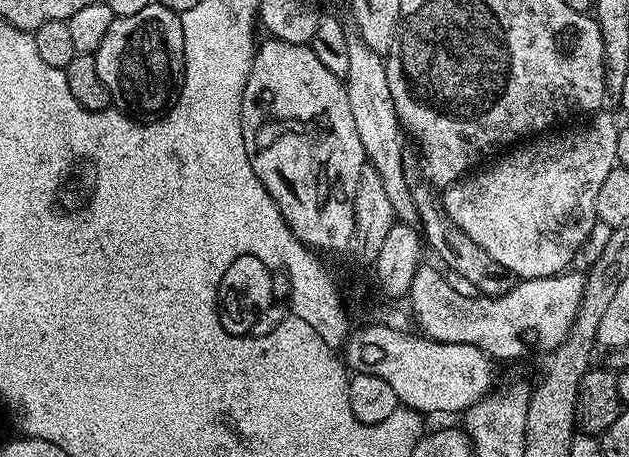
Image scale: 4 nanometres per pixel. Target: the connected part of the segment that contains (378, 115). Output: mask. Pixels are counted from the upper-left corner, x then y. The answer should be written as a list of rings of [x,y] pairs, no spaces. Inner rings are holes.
[[[348,32],[346,36],[346,53],[350,56],[350,68],[346,79],[348,95],[350,96],[350,112],[354,112],[354,128],[358,128],[358,140],[362,140],[367,165],[378,168],[378,176],[382,176],[382,184],[385,185],[386,192],[390,195],[390,204],[394,204],[397,219],[409,224],[415,223],[417,216],[416,205],[412,199],[412,187],[408,185],[404,175],[406,135],[396,115],[394,96],[390,96],[390,80],[388,79],[388,67],[385,59],[378,52],[374,52],[374,48],[370,48],[370,44],[366,44],[366,40],[362,40],[355,32]]]

